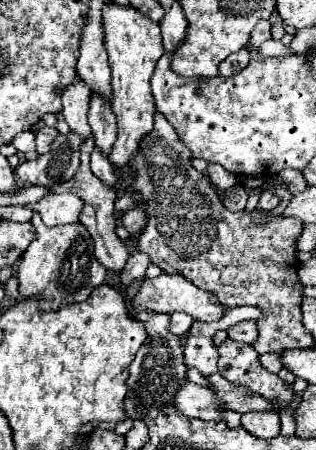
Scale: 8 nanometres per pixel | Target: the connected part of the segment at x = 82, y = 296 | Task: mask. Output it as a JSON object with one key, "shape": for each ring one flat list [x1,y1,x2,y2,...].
{"shape":[[34,213,32,225,36,227,36,239,24,251,16,271,20,291,18,301,40,297,40,309,44,311,56,311,62,305,86,301,106,277,106,269,94,257,94,241,88,229,82,223,46,227,38,213]]}

